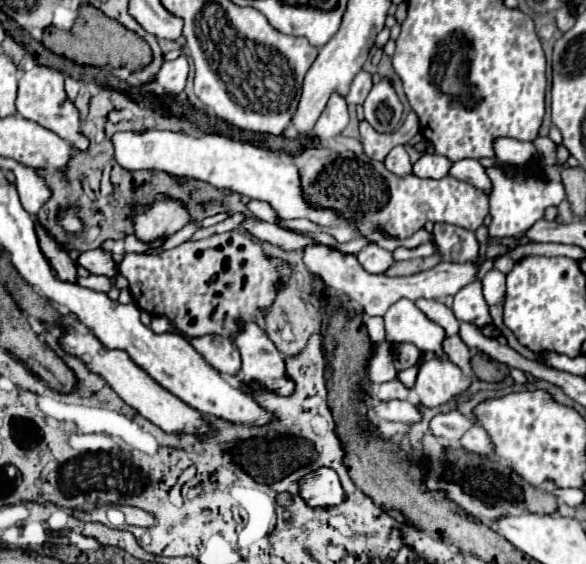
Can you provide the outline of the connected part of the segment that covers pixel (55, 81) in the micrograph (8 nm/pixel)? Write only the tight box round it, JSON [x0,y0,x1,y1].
[16,65,88,151]

